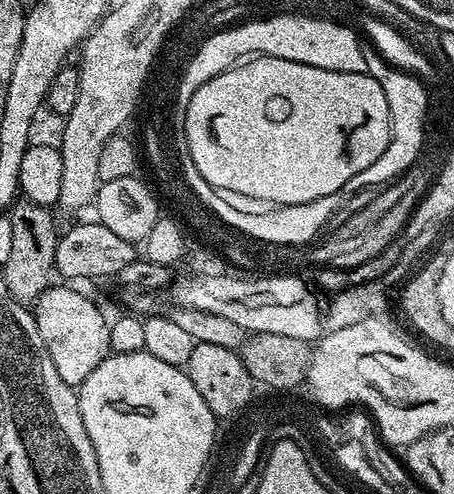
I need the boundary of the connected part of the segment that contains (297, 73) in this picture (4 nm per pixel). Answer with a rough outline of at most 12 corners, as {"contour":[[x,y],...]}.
{"contour":[[263,55],[200,85],[204,181],[286,207],[388,149],[368,74]]}

